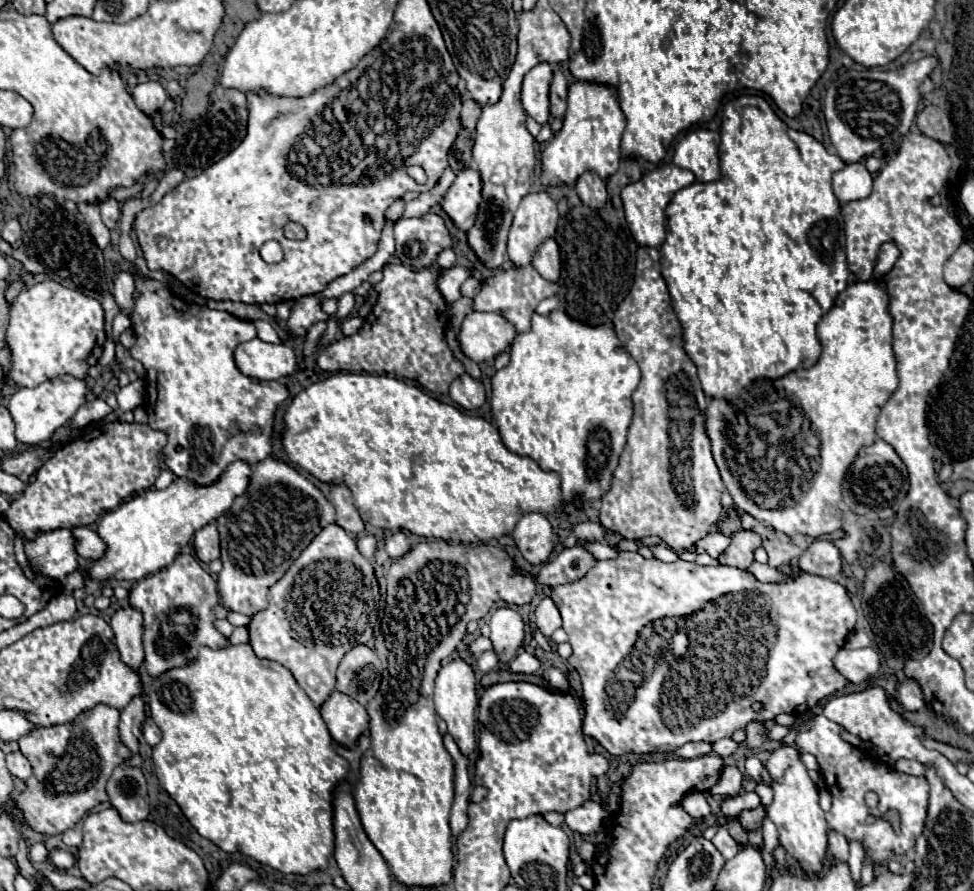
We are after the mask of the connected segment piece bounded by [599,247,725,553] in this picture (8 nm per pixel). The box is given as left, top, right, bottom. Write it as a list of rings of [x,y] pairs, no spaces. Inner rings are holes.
[[[639,247],[637,251],[637,269],[635,269],[635,279],[633,279],[633,287],[631,291],[627,293],[627,299],[623,299],[615,311],[615,317],[613,317],[613,325],[615,325],[615,333],[619,337],[619,341],[627,347],[627,351],[631,353],[631,357],[639,363],[639,369],[641,369],[641,381],[637,385],[637,389],[633,391],[633,421],[629,425],[629,431],[627,431],[627,445],[619,457],[619,465],[615,469],[615,475],[611,479],[611,489],[603,495],[601,499],[601,509],[599,509],[599,521],[605,529],[613,531],[613,533],[619,533],[621,537],[625,539],[633,539],[633,541],[639,541],[641,537],[647,537],[647,535],[655,535],[659,539],[663,539],[673,551],[681,553],[685,549],[691,549],[695,545],[697,539],[705,537],[711,528],[716,527],[718,522],[723,518],[724,513],[722,513],[723,508],[721,505],[721,493],[725,489],[723,481],[721,481],[721,475],[717,471],[717,465],[713,461],[713,455],[711,455],[711,443],[709,443],[709,437],[705,433],[705,407],[707,407],[707,399],[705,399],[705,393],[701,389],[701,383],[697,379],[697,367],[695,363],[689,359],[689,355],[685,353],[683,349],[683,329],[679,325],[679,319],[675,315],[675,309],[671,305],[671,297],[669,297],[669,289],[667,289],[667,283],[661,275],[661,253],[657,247]]]

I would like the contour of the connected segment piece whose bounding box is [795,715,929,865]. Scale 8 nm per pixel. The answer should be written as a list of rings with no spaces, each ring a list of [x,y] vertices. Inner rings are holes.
[[[825,715],[813,717],[813,727],[807,731],[799,731],[795,735],[795,745],[801,751],[807,751],[815,755],[821,775],[827,783],[827,789],[833,797],[831,809],[825,813],[829,829],[841,833],[847,841],[859,841],[865,851],[871,853],[871,859],[875,865],[881,865],[889,857],[901,857],[909,849],[913,849],[915,839],[923,833],[925,817],[927,817],[927,799],[929,799],[929,783],[925,777],[915,777],[901,773],[897,769],[891,769],[885,761],[865,755],[861,749],[843,741],[841,733],[845,727],[839,727],[839,723],[831,723]],[[875,791],[879,795],[879,805],[875,809],[869,809],[865,805],[865,793]],[[895,809],[901,817],[901,837],[893,831],[891,823],[883,819],[883,815]],[[873,815],[875,823],[867,825],[865,817]]]

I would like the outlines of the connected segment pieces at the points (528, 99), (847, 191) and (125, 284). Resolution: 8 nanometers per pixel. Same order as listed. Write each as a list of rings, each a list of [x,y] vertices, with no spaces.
[[[549,63],[535,65],[523,81],[521,103],[529,117],[537,123],[547,123],[549,119],[549,85],[553,79],[553,69]]]
[[[863,163],[845,165],[841,171],[833,173],[833,191],[841,203],[865,199],[871,193],[873,177]]]
[[[117,271],[113,275],[113,297],[119,303],[121,311],[129,315],[133,311],[133,291],[135,291],[135,281],[133,275],[127,271]]]

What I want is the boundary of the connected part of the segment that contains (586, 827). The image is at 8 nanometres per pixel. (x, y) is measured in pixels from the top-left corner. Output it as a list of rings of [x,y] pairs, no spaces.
[[[585,801],[583,805],[565,813],[565,823],[571,831],[581,835],[599,833],[603,829],[603,819],[607,817],[605,809],[595,801]]]

